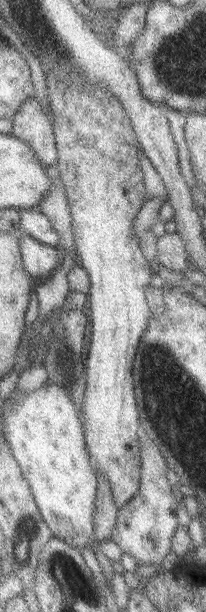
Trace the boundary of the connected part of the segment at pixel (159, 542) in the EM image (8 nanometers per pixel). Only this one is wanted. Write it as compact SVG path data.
M150 445L139 446L140 475L138 493L126 505L119 508L116 525L112 530L112 540L124 553L133 557L138 565L153 567L168 555L171 539L177 528L175 511L178 502L172 494L172 487L165 477L166 467L158 449Z

